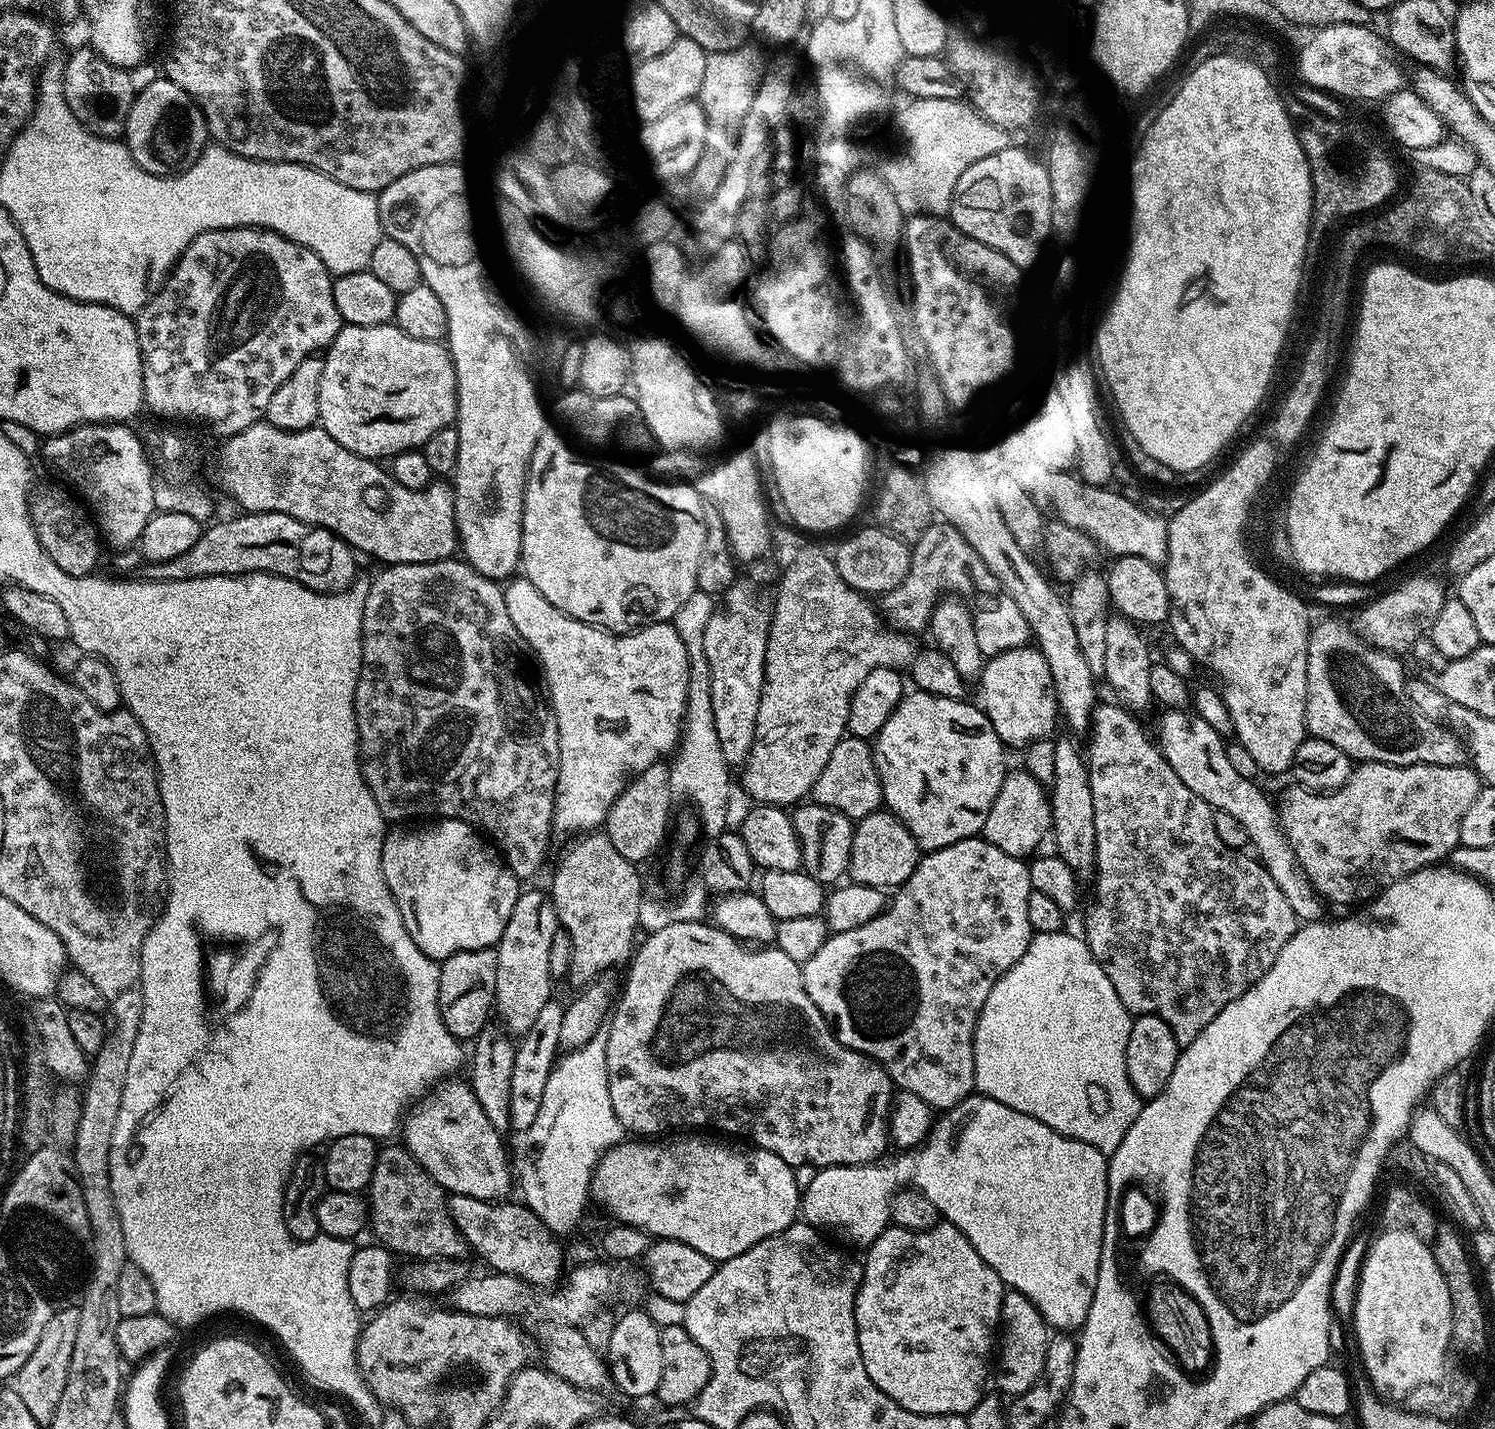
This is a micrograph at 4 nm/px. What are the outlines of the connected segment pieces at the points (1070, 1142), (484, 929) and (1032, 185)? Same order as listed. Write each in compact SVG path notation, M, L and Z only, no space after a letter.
M973 1094L964 1099L962 1103L947 1109L932 1125L928 1139L919 1147L911 1151L901 1151L893 1160L885 1159L883 1162L871 1164L839 1164L833 1168L821 1168L817 1171L814 1182L802 1192L802 1216L807 1223L817 1230L825 1233L833 1232L837 1241L848 1244L873 1244L876 1239L890 1226L892 1220L892 1198L897 1192L904 1189L919 1190L934 1202L941 1217L967 1238L978 1250L985 1262L1000 1275L1000 1279L1011 1291L1021 1292L1041 1312L1042 1318L1049 1329L1059 1330L1064 1334L1072 1334L1084 1327L1086 1314L1090 1314L1090 1302L1094 1302L1094 1286L1098 1282L1098 1266L1102 1254L1102 1238L1104 1237L1104 1224L1110 1216L1110 1203L1108 1200L1108 1162L1109 1157L1102 1155L1092 1144L1081 1140L1074 1140L1071 1136L1058 1134L1050 1126L1038 1122L1038 1118L1030 1118L1030 1114L1022 1114L1018 1110L1010 1110L1010 1106L1002 1106L1002 1102L994 1102L994 1098Z
M436 818L428 823L393 828L393 832L385 831L382 842L382 874L410 938L414 938L414 946L431 960L443 962L459 952L499 944L522 891L521 881L508 869L499 851L477 829L461 820Z
M1016 146L974 162L958 178L958 186L954 186L948 216L962 234L998 250L998 254L1006 254L1016 268L1027 270L1043 254L1048 236L1053 235L1047 163L1043 159L1035 160L1026 149Z

